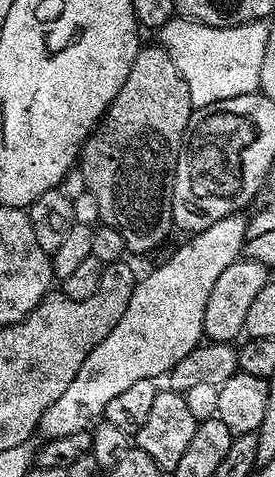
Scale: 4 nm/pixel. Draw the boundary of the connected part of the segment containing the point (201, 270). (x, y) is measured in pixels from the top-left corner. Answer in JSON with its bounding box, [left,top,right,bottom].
[38,213,247,441]

